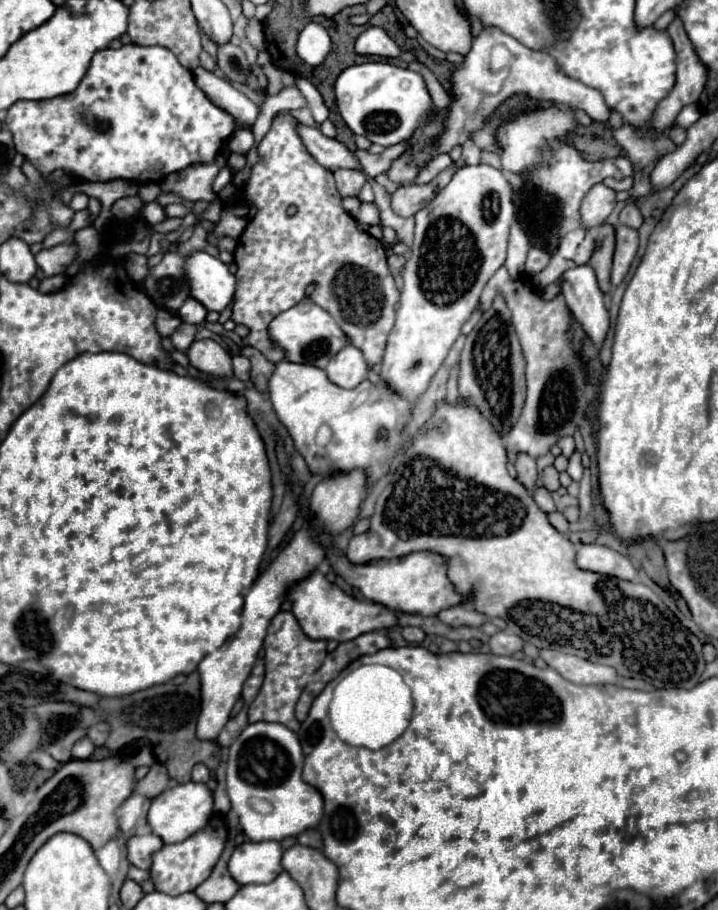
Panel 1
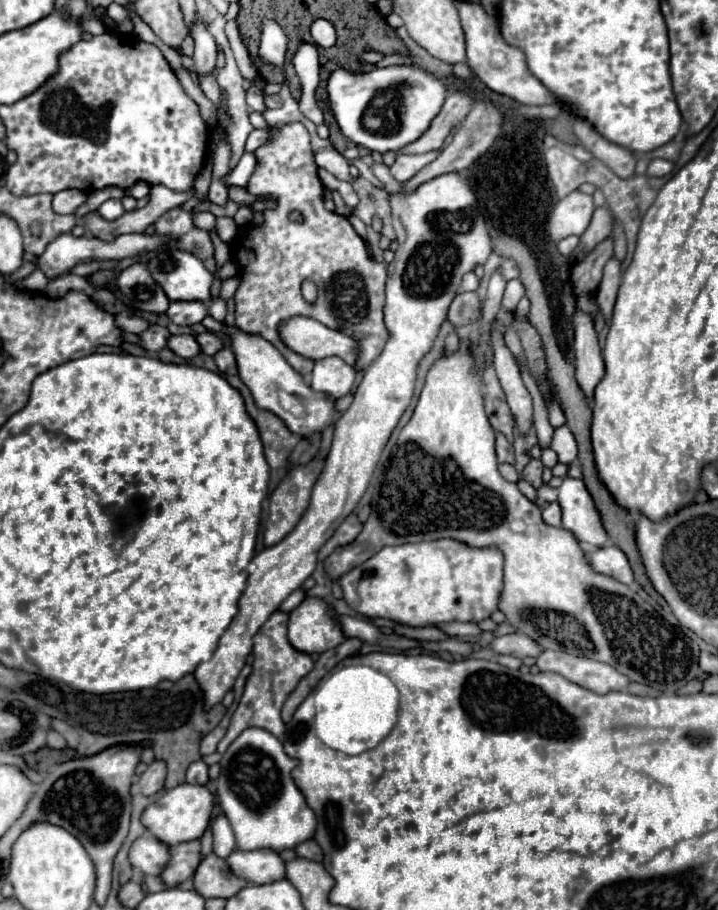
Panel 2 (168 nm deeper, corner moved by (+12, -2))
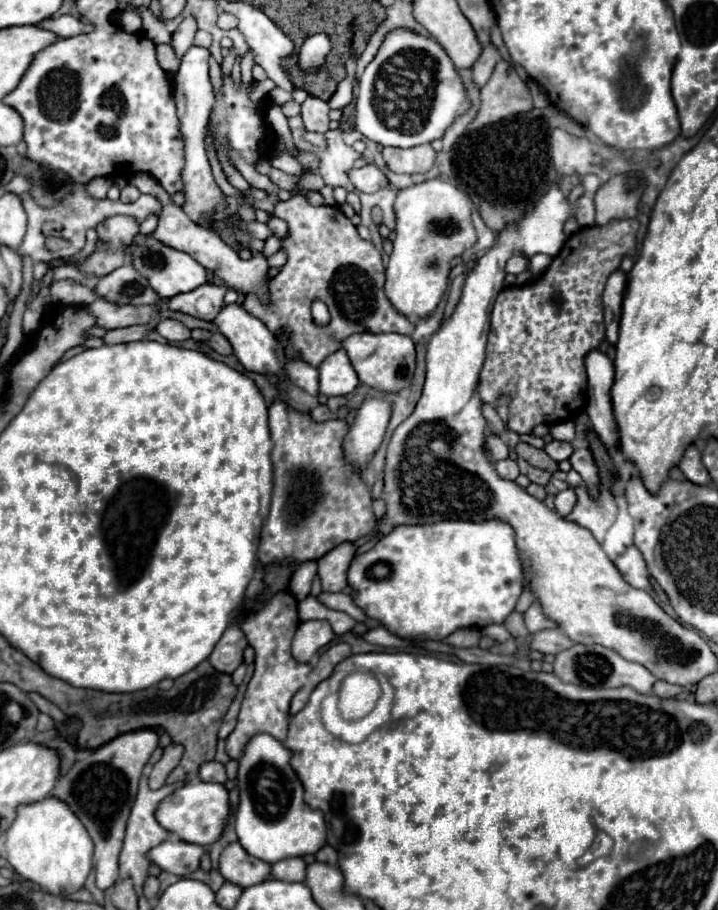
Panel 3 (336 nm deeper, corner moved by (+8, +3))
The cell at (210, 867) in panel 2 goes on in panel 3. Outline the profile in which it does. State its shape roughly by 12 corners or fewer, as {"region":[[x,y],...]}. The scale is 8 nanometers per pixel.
{"region":[[239,841],[225,847],[219,871],[243,889],[271,877],[271,865]]}

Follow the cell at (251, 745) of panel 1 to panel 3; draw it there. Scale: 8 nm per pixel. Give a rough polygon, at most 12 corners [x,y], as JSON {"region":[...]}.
{"region":[[255,735],[239,759],[235,831],[277,863],[327,843],[291,751]]}

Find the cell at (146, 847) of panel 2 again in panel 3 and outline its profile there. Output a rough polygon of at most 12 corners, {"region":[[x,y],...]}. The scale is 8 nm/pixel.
{"region":[[167,839],[151,863],[179,877],[199,869],[205,847]]}

